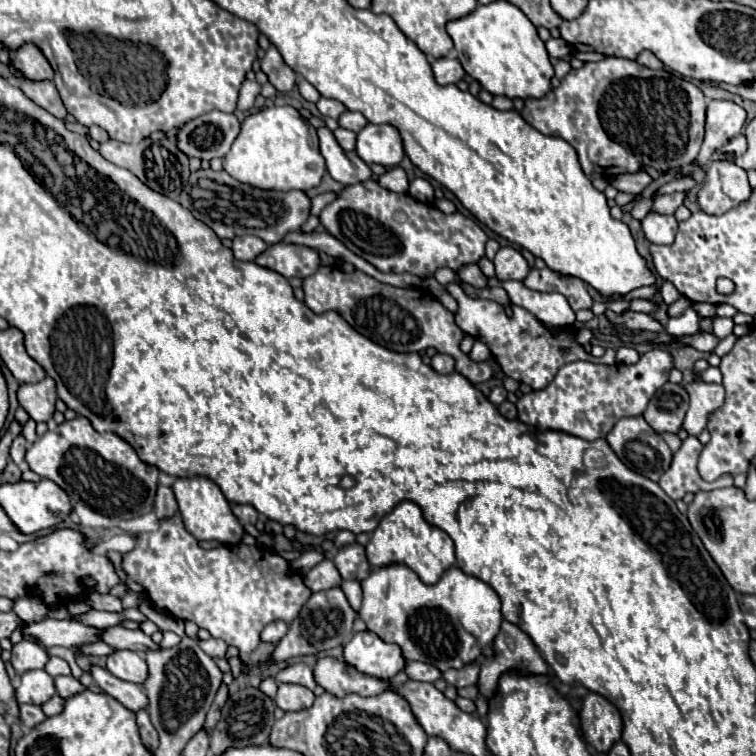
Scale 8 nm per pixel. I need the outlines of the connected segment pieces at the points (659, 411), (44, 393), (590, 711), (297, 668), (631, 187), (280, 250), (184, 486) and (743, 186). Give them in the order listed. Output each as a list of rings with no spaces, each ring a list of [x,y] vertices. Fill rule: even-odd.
[[[667,381],[659,389],[659,395],[651,397],[649,407],[643,413],[643,419],[657,433],[663,433],[663,431],[677,433],[685,419],[687,409],[689,409],[689,397],[685,387]]]
[[[45,377],[39,383],[21,385],[17,391],[19,405],[35,419],[35,421],[49,421],[55,411],[55,381]]]
[[[589,693],[579,709],[579,721],[585,741],[597,751],[607,753],[621,739],[621,713],[605,697]]]
[[[295,663],[295,665],[285,667],[277,675],[277,681],[281,681],[281,683],[297,683],[297,685],[303,685],[303,687],[307,687],[311,691],[317,687],[315,675],[313,675],[313,667],[309,667],[305,663]]]
[[[637,171],[637,173],[625,173],[625,175],[619,175],[611,181],[611,185],[619,191],[625,191],[625,193],[641,193],[649,183],[653,183],[653,177],[647,175],[645,171]]]
[[[277,243],[263,251],[257,259],[257,265],[277,271],[283,277],[295,277],[305,267],[305,277],[317,271],[319,255],[315,249],[307,249],[305,245],[291,245],[291,243]]]
[[[201,475],[177,477],[171,489],[173,489],[175,499],[179,503],[179,513],[183,517],[183,523],[191,535],[195,535],[199,541],[217,539],[223,545],[237,545],[239,543],[239,539],[243,535],[243,527],[237,521],[237,517],[231,513],[231,507],[215,481],[211,481],[209,477],[201,477]]]
[[[715,161],[707,169],[707,177],[701,185],[697,203],[701,205],[701,209],[705,213],[723,215],[727,209],[733,209],[733,207],[741,205],[743,201],[747,201],[749,195],[751,195],[751,189],[749,189],[749,183],[747,183],[747,173],[741,167],[737,167],[733,161]]]

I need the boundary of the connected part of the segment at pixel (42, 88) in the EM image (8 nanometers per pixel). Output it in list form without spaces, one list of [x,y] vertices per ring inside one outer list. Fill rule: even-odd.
[[[13,61],[9,63],[9,71],[13,75],[13,79],[17,81],[17,85],[21,87],[21,91],[35,101],[37,105],[41,105],[43,109],[47,109],[51,115],[55,115],[57,119],[65,119],[67,111],[61,103],[61,97],[53,85],[53,81],[27,81],[27,77],[23,77],[23,73],[19,73],[19,69],[15,69]]]

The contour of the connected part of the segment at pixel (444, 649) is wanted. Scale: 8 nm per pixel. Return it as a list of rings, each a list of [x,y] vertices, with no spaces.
[[[389,565],[383,569],[373,569],[371,575],[361,581],[361,587],[363,603],[359,609],[359,617],[367,623],[367,629],[383,641],[399,645],[405,659],[429,663],[441,673],[445,673],[447,669],[461,669],[463,665],[477,661],[483,655],[483,647],[495,639],[495,633],[499,633],[499,625],[503,621],[499,595],[487,583],[463,573],[459,567],[447,569],[439,583],[425,585],[409,567]]]

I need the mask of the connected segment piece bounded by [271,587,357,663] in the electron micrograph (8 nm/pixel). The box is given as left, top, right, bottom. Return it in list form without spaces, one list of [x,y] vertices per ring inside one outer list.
[[[331,587],[327,591],[317,591],[309,597],[305,607],[299,611],[299,615],[289,625],[287,635],[275,645],[275,651],[271,653],[271,661],[289,661],[293,657],[303,655],[321,655],[323,651],[329,651],[333,647],[339,647],[345,643],[349,635],[353,635],[353,621],[357,617],[357,611],[349,605],[345,593],[341,587]]]

